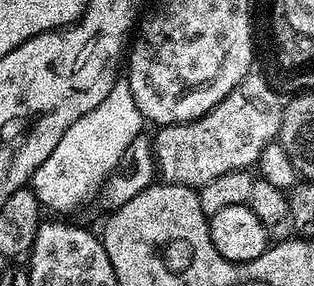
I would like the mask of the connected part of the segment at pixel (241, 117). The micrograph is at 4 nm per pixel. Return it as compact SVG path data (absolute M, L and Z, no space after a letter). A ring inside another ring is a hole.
M260 76L243 79L214 109L210 109L202 117L189 123L169 123L161 126L154 135L155 165L159 178L166 183L186 185L199 189L214 181L214 177L222 177L222 173L243 171L251 168L263 151L277 138L280 130L280 116L277 108L272 108L266 89L266 81Z

